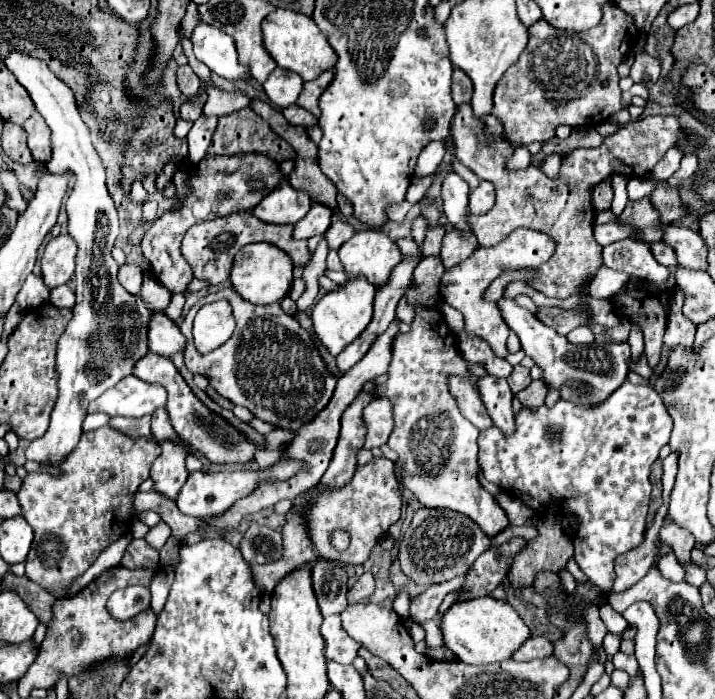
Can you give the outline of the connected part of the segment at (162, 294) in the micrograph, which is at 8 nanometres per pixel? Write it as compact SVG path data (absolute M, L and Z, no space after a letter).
M151 272L143 274L143 288L141 288L139 296L155 312L161 312L171 300L169 290L165 290L165 286L161 286L161 282L157 282L157 278Z

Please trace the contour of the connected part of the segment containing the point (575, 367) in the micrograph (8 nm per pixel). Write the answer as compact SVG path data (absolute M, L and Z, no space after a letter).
M499 300L497 306L501 308L501 314L509 328L519 336L523 352L535 360L535 366L541 368L541 380L545 382L545 386L549 390L557 390L561 400L581 406L597 406L627 380L631 360L629 344L617 344L611 340L571 344L565 336L539 322L529 310L519 308L513 300Z

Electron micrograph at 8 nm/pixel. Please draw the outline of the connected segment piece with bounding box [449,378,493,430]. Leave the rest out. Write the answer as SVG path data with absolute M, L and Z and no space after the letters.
M451 378L449 380L449 388L451 388L451 394L457 398L457 404L459 404L459 410L461 414L479 430L487 430L493 426L481 398L479 398L479 392L473 390L473 386L469 386L469 382L465 380L459 380L459 378Z

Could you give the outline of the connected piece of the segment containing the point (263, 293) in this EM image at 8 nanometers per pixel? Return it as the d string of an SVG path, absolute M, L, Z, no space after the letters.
M247 244L243 246L235 258L233 258L233 268L229 274L229 282L233 290L247 302L251 304L275 304L283 300L291 288L293 276L291 276L293 264L289 262L287 254L283 250L277 250L273 244Z

